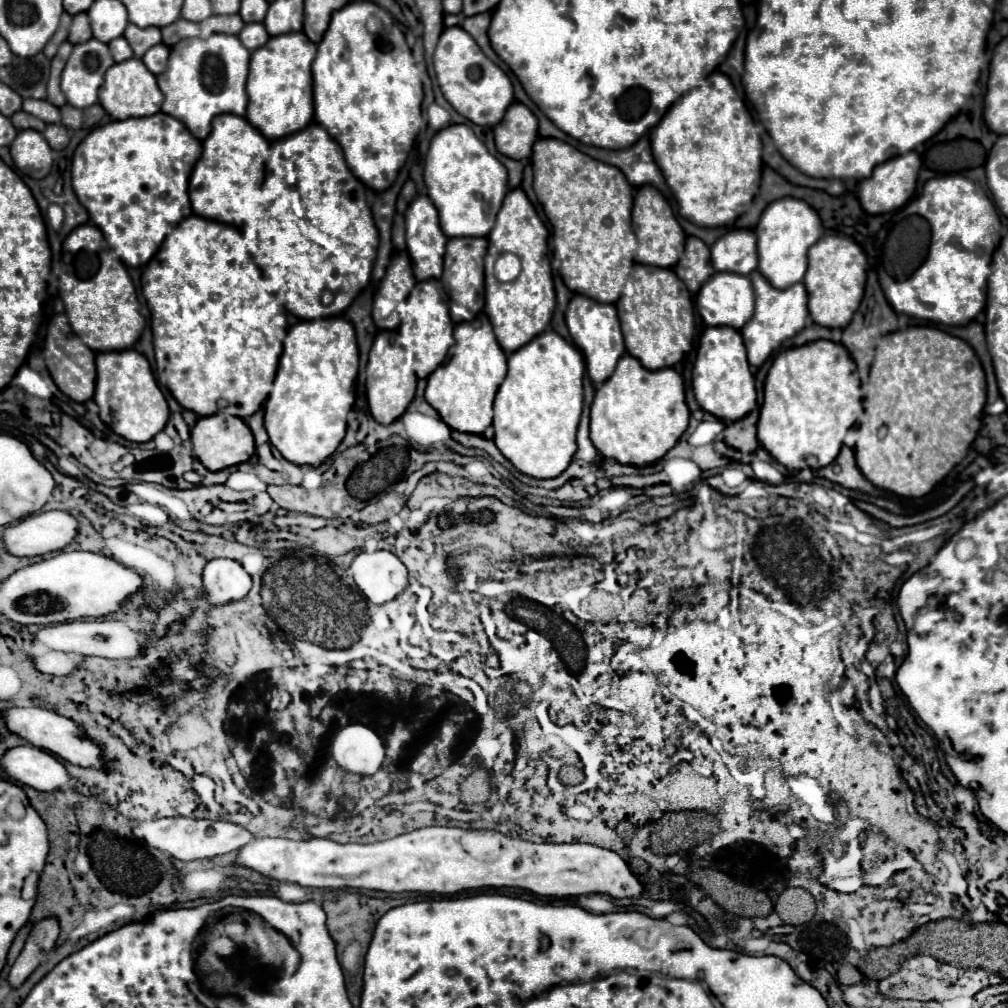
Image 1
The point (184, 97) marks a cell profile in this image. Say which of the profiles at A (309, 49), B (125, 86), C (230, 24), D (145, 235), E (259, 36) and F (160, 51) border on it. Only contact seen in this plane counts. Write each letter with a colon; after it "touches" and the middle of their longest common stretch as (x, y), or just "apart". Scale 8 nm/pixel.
A: touches (245, 84)
B: touches (160, 92)
C: touches (219, 33)
D: touches (183, 123)
E: touches (243, 44)
F: touches (167, 62)

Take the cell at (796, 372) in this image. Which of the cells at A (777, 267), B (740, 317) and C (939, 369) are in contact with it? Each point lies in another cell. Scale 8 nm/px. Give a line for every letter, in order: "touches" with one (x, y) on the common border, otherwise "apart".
A: apart
B: apart
C: touches (863, 410)

